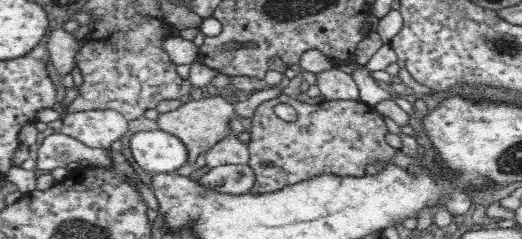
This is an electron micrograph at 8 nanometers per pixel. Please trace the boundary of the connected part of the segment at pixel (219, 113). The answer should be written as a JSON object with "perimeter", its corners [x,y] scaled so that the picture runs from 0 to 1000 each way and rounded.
{"perimeter":[[[387,389],[349,435],[337,460],[308,473],[301,494],[307,544],[320,548],[343,573],[360,619],[362,665],[358,682],[374,707],[375,657],[383,640],[395,640],[414,594],[425,590],[443,561],[443,498],[452,494],[448,444],[437,427],[437,410],[425,402],[395,402]]]}

